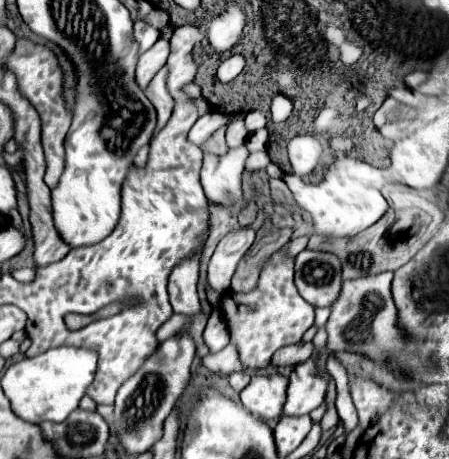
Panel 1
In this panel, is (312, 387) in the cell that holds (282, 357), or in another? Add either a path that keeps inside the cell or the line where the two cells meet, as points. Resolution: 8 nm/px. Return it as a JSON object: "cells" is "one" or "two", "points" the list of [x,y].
{"cells":"two","points":[[294,366],[298,365],[298,363],[303,363],[306,359],[311,358]]}

